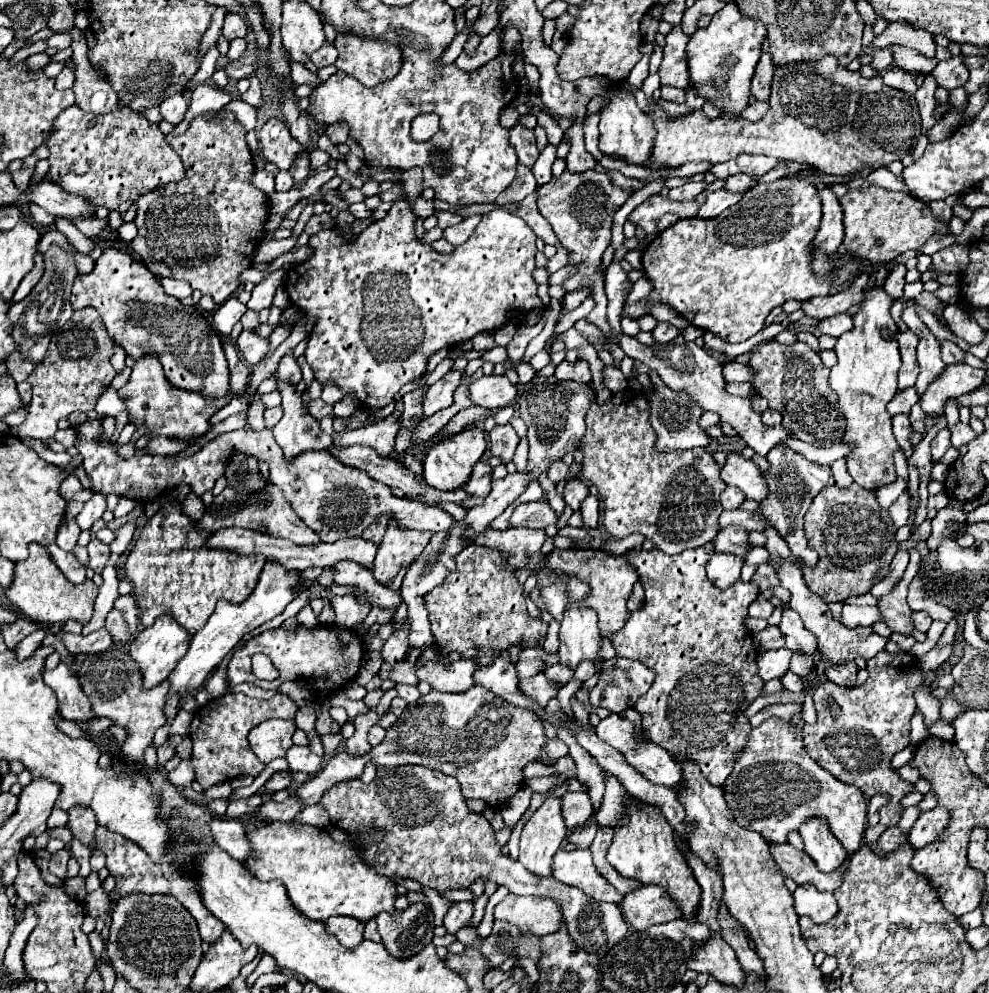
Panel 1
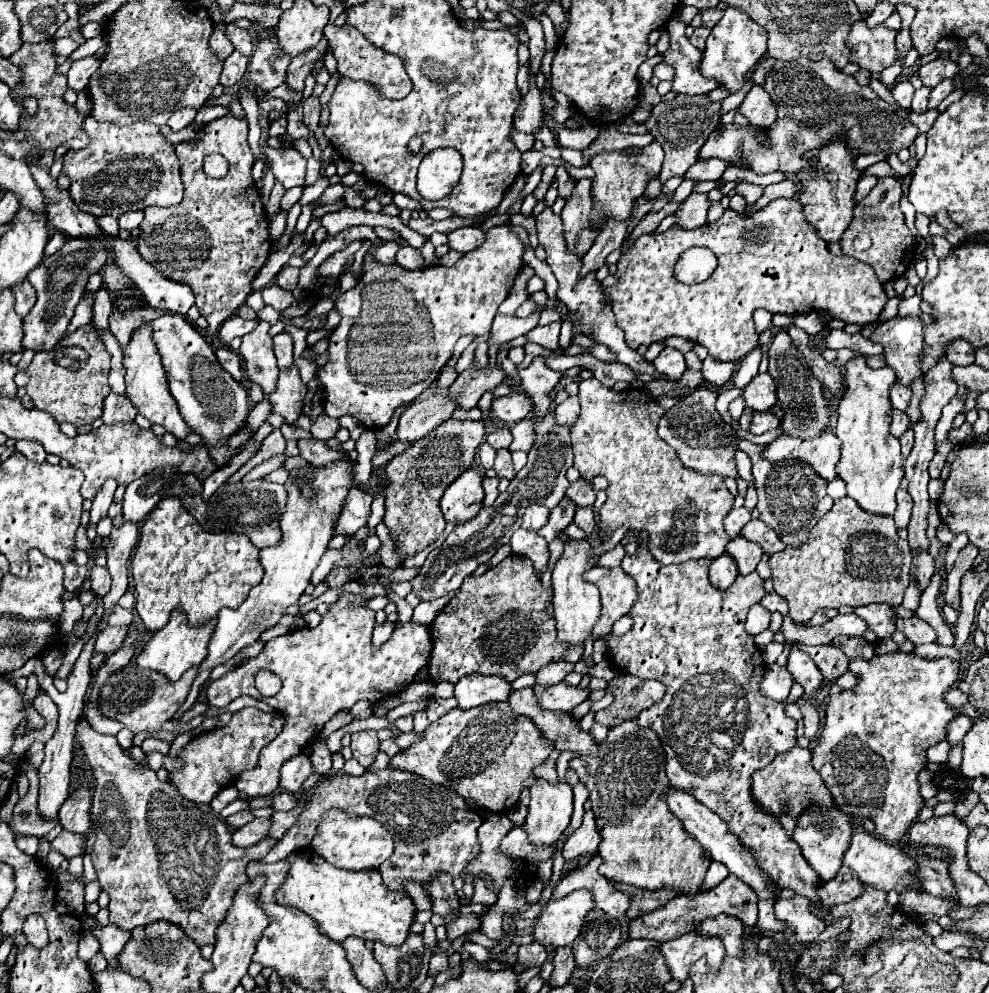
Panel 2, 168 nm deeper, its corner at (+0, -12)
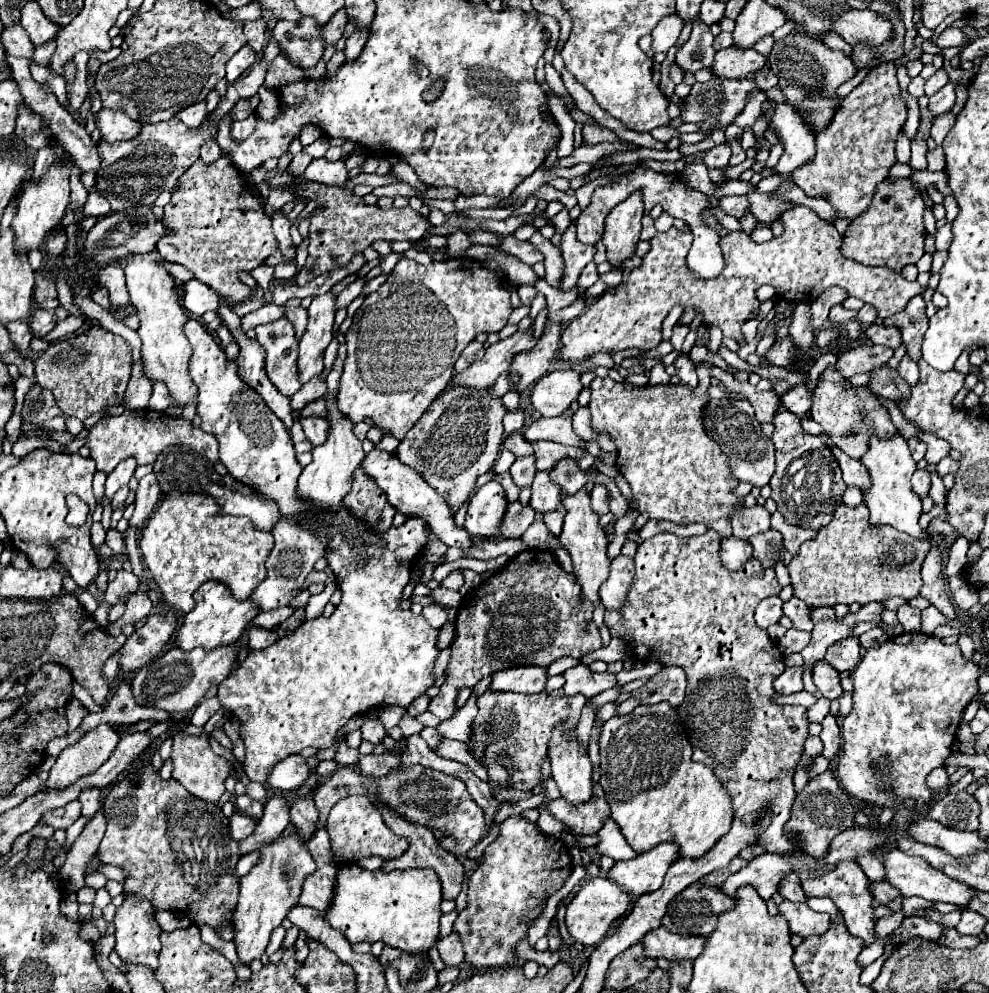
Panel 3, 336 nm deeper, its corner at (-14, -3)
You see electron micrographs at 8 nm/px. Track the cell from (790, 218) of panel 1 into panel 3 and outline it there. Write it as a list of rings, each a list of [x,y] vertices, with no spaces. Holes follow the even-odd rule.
[[[804,205],[786,211],[782,221],[784,235],[768,243],[754,243],[744,231],[730,231],[722,237],[720,249],[726,265],[714,279],[700,279],[688,269],[686,255],[692,245],[690,231],[682,233],[672,227],[666,233],[656,233],[650,239],[652,249],[642,259],[642,265],[630,273],[628,285],[616,287],[616,293],[604,293],[594,305],[586,307],[580,317],[566,325],[558,359],[578,365],[594,353],[614,353],[632,347],[650,351],[662,341],[660,325],[676,303],[684,305],[684,315],[680,317],[684,325],[692,323],[692,309],[698,307],[704,325],[720,327],[726,337],[738,341],[742,339],[740,329],[748,321],[748,315],[758,311],[756,289],[760,285],[772,285],[780,299],[792,303],[812,303],[824,289],[836,285],[864,303],[874,305],[882,319],[904,311],[908,301],[926,289],[918,281],[910,283],[900,273],[888,271],[888,267],[866,267],[852,259],[844,259],[840,253],[842,235],[832,223],[820,219],[816,211]]]

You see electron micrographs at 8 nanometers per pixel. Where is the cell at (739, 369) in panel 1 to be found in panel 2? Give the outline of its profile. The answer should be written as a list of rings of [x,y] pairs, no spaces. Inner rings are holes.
[[[756,374],[750,380],[750,384],[744,386],[742,400],[746,402],[748,408],[758,410],[758,412],[766,412],[770,406],[774,406],[778,402],[772,378],[768,374]]]

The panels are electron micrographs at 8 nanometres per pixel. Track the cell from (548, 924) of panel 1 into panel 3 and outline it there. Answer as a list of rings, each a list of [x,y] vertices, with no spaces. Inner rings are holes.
[[[596,877],[596,879],[582,881],[580,891],[576,893],[576,897],[566,907],[566,927],[568,927],[570,935],[580,945],[584,945],[584,947],[598,945],[606,937],[606,933],[610,931],[614,921],[630,911],[632,903],[634,903],[634,897],[626,895],[626,891],[610,879]]]

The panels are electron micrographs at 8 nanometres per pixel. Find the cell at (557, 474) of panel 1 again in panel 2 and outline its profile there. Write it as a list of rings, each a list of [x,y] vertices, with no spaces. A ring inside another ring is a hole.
[[[576,480],[566,490],[566,496],[570,500],[574,500],[578,506],[592,506],[594,498],[596,498],[596,492],[592,490],[592,484],[588,480]]]

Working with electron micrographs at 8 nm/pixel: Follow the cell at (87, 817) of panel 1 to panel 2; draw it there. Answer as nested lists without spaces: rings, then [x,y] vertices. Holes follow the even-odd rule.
[[[78,788],[72,792],[64,806],[60,808],[58,820],[64,826],[64,830],[74,834],[86,834],[90,828],[90,790]]]

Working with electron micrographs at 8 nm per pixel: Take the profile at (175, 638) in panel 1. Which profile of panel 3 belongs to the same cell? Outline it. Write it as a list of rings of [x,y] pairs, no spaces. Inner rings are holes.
[[[208,581],[200,585],[194,599],[196,599],[196,607],[184,615],[184,621],[180,623],[180,629],[174,641],[174,645],[184,651],[192,651],[196,647],[204,647],[206,651],[210,651],[218,645],[234,643],[240,639],[246,625],[260,613],[260,609],[252,603],[252,599],[236,601],[228,591],[228,587],[218,581]]]

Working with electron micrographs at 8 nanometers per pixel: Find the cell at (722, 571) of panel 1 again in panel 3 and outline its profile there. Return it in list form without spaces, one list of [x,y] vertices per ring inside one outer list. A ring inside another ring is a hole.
[[[724,537],[720,543],[720,559],[726,569],[740,569],[752,557],[752,545],[734,537]]]

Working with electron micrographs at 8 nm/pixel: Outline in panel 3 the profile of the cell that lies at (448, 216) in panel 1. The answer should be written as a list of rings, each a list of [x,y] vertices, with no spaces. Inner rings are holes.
[[[514,235],[502,237],[502,245],[500,247],[502,247],[502,251],[518,257],[520,261],[524,261],[528,265],[544,261],[544,255],[530,241],[518,241],[518,239],[514,239]]]

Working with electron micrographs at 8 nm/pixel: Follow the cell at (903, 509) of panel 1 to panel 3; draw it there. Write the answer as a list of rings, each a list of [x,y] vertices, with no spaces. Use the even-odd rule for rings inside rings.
[[[918,469],[912,475],[912,489],[916,491],[918,497],[924,497],[930,491],[930,473],[926,469]]]

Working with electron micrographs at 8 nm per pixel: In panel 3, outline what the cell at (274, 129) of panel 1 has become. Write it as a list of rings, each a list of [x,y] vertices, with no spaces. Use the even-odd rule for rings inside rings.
[[[314,159],[306,173],[306,179],[314,179],[324,185],[344,185],[348,183],[348,169],[344,161],[326,161],[326,159]]]

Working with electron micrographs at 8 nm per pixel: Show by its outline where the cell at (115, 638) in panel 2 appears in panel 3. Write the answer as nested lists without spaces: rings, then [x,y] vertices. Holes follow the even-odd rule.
[[[136,591],[130,595],[128,603],[126,603],[126,613],[116,621],[116,623],[110,623],[106,627],[106,631],[110,635],[120,635],[122,633],[122,627],[126,623],[136,623],[138,619],[142,619],[144,615],[148,615],[148,611],[152,609],[152,601],[150,597],[144,593],[144,591]]]

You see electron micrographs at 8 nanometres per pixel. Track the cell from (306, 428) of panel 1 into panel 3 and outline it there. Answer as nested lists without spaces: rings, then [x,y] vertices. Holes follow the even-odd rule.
[[[332,291],[314,297],[308,307],[308,325],[300,337],[298,369],[300,381],[308,383],[324,371],[324,349],[332,341],[332,327],[336,315],[336,295]]]

